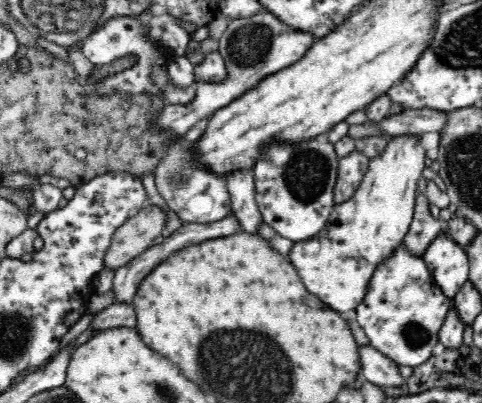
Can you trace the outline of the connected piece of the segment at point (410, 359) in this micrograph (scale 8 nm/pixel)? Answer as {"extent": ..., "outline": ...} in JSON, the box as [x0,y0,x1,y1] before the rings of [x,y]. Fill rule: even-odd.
{"extent":[356,247,453,368],"outline":[[[401,247],[401,250],[393,256],[393,260],[380,267],[373,276],[369,294],[365,296],[365,299],[356,311],[356,320],[369,338],[370,344],[388,356],[397,366],[406,365],[413,368],[428,363],[433,356],[433,348],[440,341],[441,327],[453,309],[452,300],[442,295],[433,279],[430,278],[422,258],[414,258]]]}

